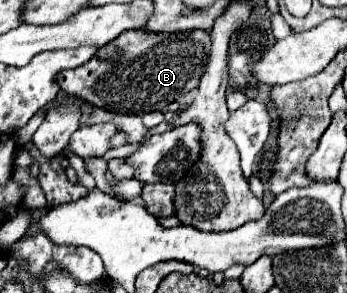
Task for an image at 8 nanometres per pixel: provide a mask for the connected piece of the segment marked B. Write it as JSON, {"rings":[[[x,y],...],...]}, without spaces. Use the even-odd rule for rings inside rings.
{"rings":[[[138,29],[120,33],[110,45],[74,69],[56,75],[58,87],[72,97],[80,97],[100,109],[120,115],[146,115],[162,111],[166,105],[198,87],[210,55],[208,31],[182,33],[142,33]]]}

